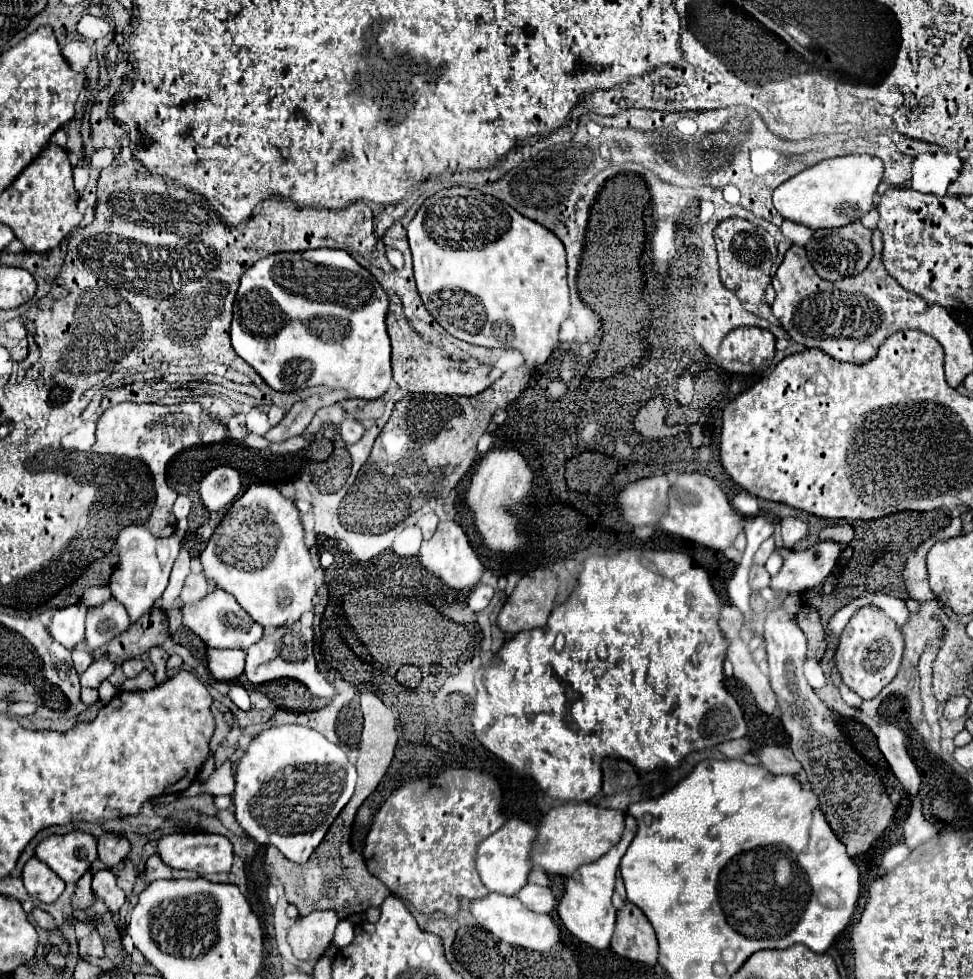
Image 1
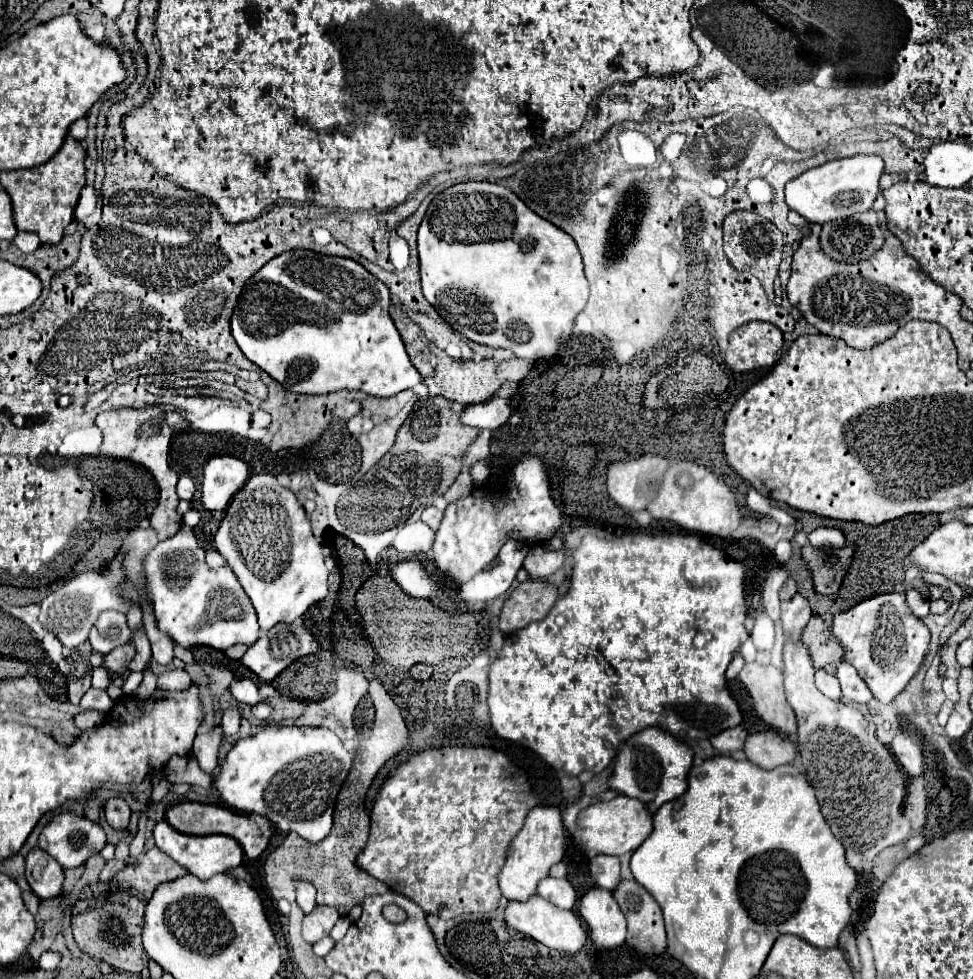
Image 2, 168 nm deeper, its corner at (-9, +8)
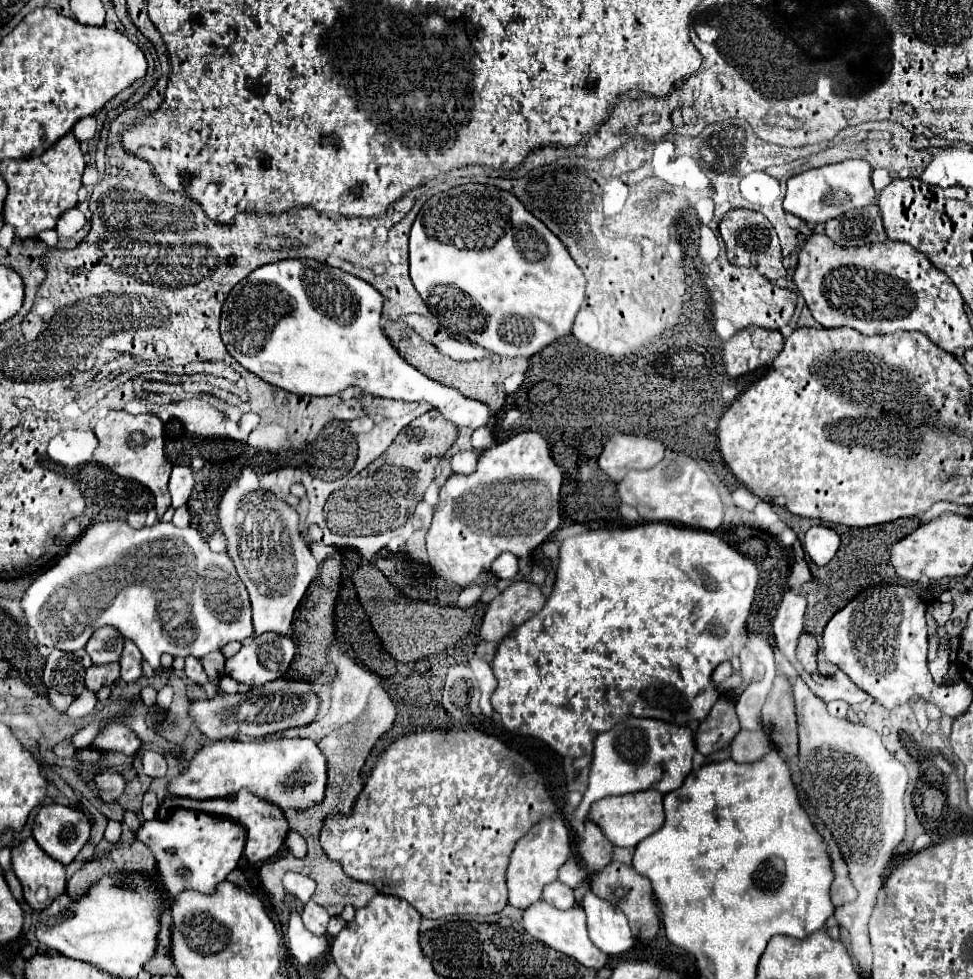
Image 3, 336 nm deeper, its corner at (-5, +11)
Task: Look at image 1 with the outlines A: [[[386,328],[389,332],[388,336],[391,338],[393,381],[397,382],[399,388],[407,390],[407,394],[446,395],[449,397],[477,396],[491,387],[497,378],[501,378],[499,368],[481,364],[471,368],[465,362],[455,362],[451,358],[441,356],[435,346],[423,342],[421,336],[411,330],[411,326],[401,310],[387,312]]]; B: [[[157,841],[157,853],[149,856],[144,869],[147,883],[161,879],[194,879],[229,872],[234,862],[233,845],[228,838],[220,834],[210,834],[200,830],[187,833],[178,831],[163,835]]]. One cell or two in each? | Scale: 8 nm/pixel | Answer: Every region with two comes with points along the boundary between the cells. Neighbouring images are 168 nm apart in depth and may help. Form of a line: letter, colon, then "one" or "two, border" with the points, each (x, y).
A: one
B: two, border (157, 853), (169, 866), (176, 869), (191, 870), (197, 875)

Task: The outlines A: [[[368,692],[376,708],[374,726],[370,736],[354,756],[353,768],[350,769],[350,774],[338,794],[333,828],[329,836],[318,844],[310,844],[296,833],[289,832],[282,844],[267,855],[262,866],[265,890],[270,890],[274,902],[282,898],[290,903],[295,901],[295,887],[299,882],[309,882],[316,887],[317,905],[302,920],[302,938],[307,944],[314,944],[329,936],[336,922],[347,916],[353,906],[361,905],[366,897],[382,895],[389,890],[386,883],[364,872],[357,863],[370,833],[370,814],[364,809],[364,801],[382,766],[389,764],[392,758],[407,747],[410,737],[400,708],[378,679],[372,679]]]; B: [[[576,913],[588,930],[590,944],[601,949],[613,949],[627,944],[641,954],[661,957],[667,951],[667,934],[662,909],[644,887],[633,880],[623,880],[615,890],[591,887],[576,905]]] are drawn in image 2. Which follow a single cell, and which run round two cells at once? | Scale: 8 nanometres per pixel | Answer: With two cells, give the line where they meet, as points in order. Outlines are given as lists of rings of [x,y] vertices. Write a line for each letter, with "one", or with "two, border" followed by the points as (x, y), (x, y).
A: two, border (317, 905), (324, 904), (335, 907), (339, 910), (341, 916)
B: two, border (613, 890), (614, 898), (625, 917), (625, 943)

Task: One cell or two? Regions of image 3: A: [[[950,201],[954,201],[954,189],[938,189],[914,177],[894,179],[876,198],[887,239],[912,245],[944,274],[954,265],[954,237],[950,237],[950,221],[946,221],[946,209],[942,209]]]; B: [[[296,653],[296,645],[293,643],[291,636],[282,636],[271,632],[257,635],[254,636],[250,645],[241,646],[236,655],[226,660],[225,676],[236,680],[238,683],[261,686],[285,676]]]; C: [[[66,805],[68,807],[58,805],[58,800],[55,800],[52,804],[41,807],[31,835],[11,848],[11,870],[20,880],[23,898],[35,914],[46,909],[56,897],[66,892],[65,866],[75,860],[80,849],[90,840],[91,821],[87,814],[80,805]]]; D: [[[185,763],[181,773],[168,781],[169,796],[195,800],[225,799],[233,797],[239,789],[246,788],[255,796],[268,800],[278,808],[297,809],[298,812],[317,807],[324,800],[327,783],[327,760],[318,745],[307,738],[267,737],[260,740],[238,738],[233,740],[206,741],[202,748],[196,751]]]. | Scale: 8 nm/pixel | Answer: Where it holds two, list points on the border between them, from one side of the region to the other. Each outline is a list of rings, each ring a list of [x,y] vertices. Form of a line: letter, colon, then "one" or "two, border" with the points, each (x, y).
A: one
B: one
C: two, border (30, 835), (43, 851), (64, 866)
D: one

